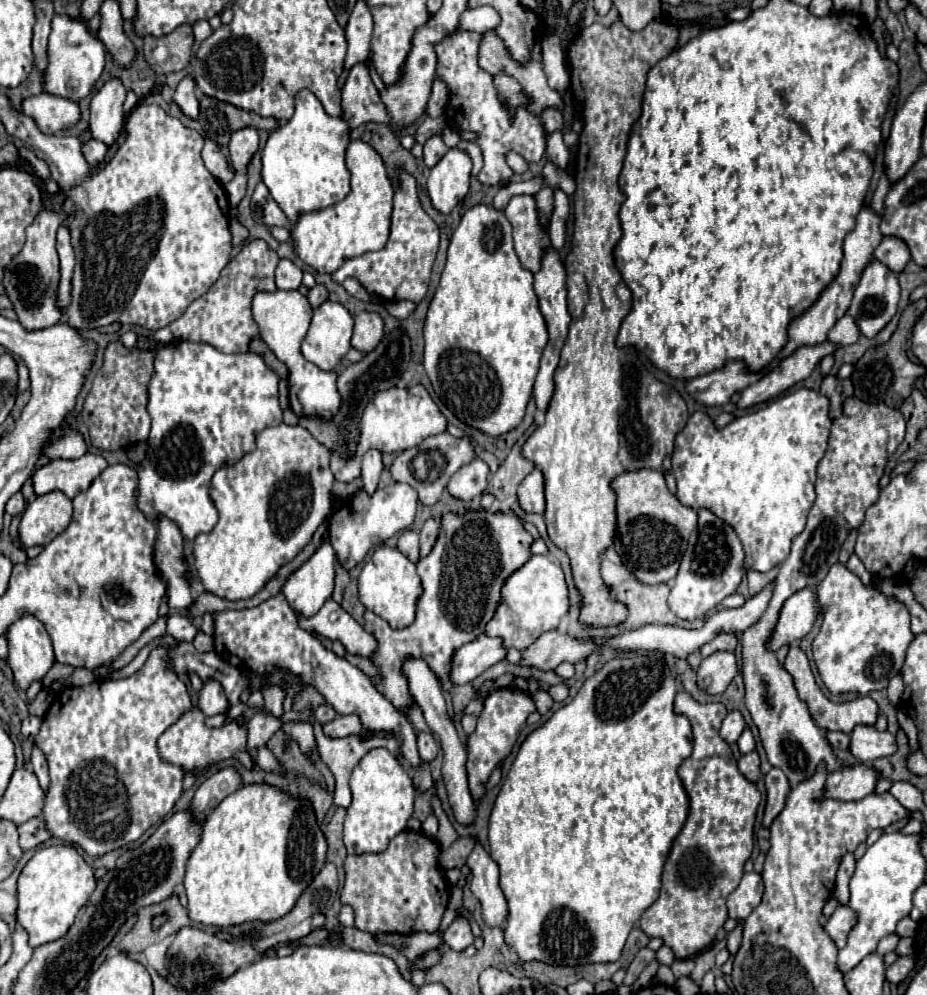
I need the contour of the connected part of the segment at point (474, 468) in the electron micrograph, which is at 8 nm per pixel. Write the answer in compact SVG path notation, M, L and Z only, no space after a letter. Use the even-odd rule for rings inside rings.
M474 458L470 464L460 468L448 482L448 492L460 500L478 498L488 484L488 464L480 458Z

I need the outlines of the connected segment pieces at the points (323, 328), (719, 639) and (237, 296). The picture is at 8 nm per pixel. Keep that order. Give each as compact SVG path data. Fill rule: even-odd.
M326 300L320 308L314 310L312 314L312 322L310 328L306 332L306 338L302 342L302 354L306 360L310 360L312 364L316 364L320 370L326 372L336 372L342 364L342 358L348 354L348 350L352 348L350 340L352 340L352 330L354 330L354 318L350 316L350 312L340 304L340 302L330 302Z
M718 634L714 640L710 640L708 644L704 644L700 652L702 652L702 656L710 656L710 654L714 654L718 650L732 652L736 648L736 644L738 644L738 640L736 640L734 634Z
M264 240L248 242L240 254L230 260L228 268L220 274L216 284L198 300L194 300L188 310L168 324L154 332L156 342L172 342L172 340L188 340L188 342L208 342L222 352L248 352L248 344L258 336L258 326L250 312L250 302L256 290L276 290L274 286L274 270L278 264L278 254L268 248Z

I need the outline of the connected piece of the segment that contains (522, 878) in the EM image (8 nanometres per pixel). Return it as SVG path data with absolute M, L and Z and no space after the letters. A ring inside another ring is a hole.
M654 654L650 656L628 656L608 660L594 676L590 676L572 702L558 708L548 722L536 728L520 746L518 756L502 782L496 796L492 816L490 816L490 856L500 866L500 888L508 900L508 924L504 928L506 942L512 944L522 960L542 960L556 966L580 966L590 962L616 962L624 948L630 930L638 924L644 910L648 910L660 890L660 876L664 860L670 852L672 840L682 830L690 800L686 796L684 784L678 776L680 764L692 752L692 732L690 722L684 714L674 712L674 698L678 694L676 674L664 672L664 662Z

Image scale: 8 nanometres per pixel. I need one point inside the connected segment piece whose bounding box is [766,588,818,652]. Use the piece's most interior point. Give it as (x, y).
(797, 615)

